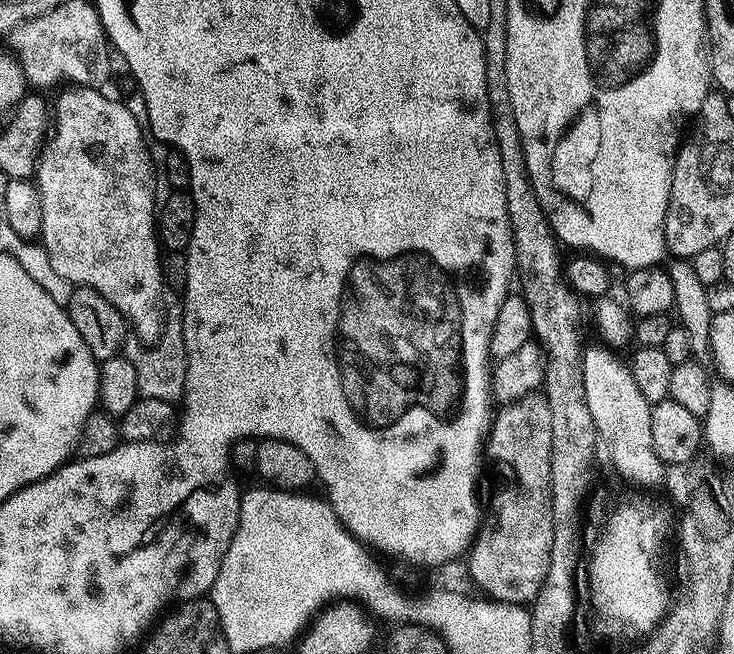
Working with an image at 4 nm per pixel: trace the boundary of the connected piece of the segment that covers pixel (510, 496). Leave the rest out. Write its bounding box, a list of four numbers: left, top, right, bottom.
[467,394,554,605]

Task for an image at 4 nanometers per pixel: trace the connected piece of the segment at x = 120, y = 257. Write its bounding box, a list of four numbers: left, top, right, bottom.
[34,86,166,346]

